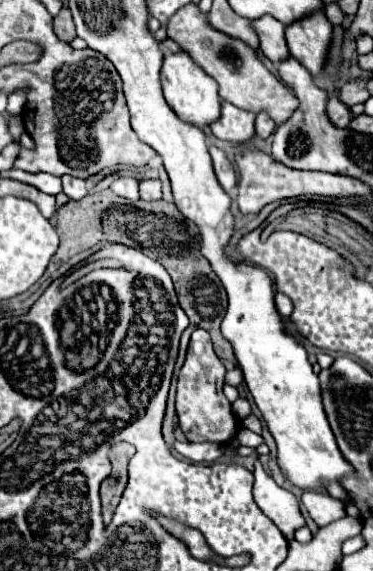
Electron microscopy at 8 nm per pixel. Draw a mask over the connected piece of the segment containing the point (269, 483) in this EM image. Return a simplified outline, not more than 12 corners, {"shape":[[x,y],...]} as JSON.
{"shape":[[255,462],[253,498],[287,540],[305,524],[297,498]]}

